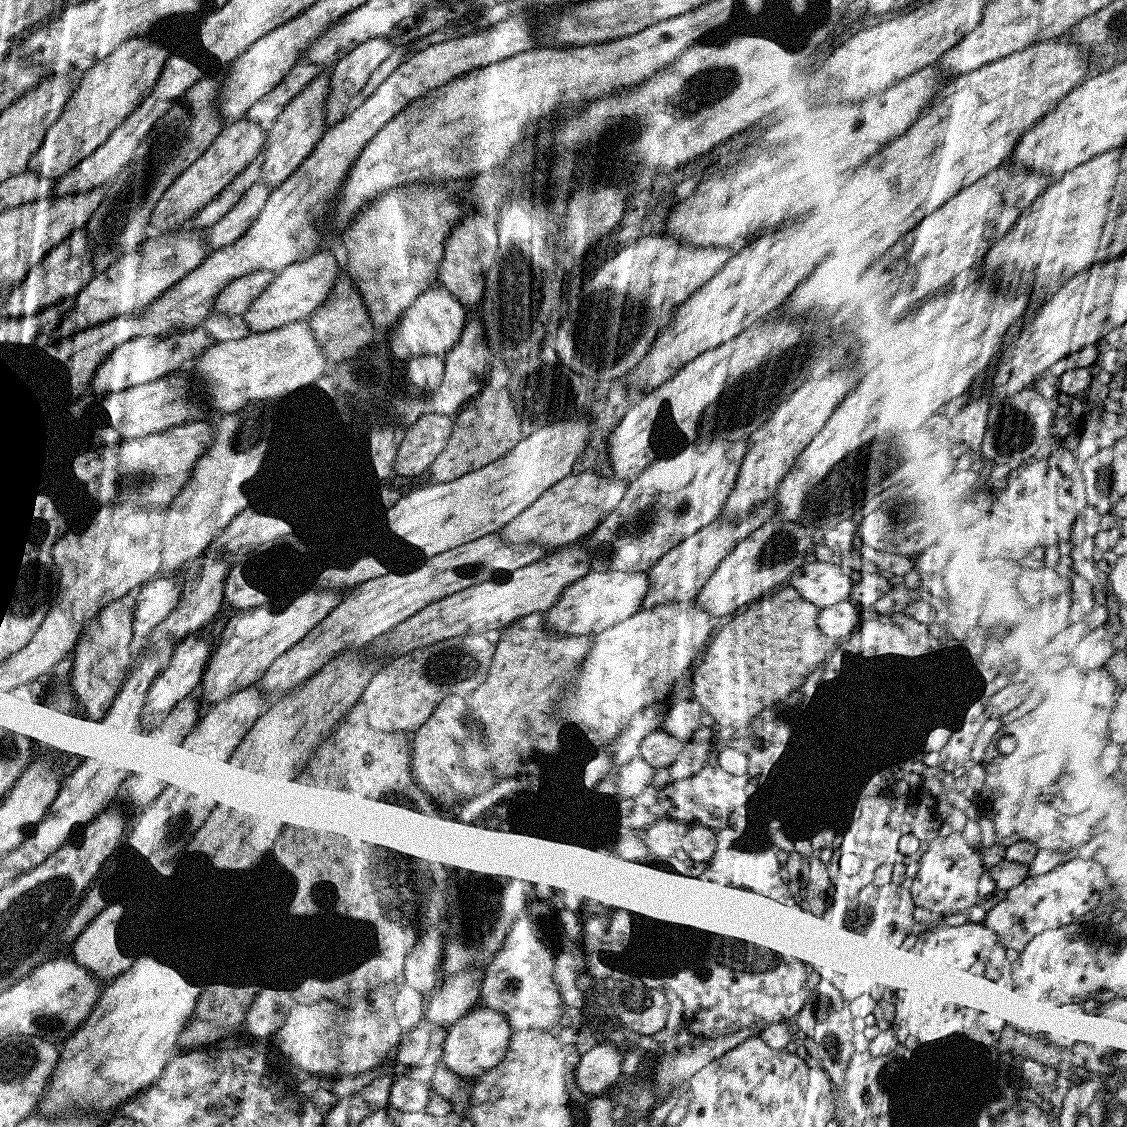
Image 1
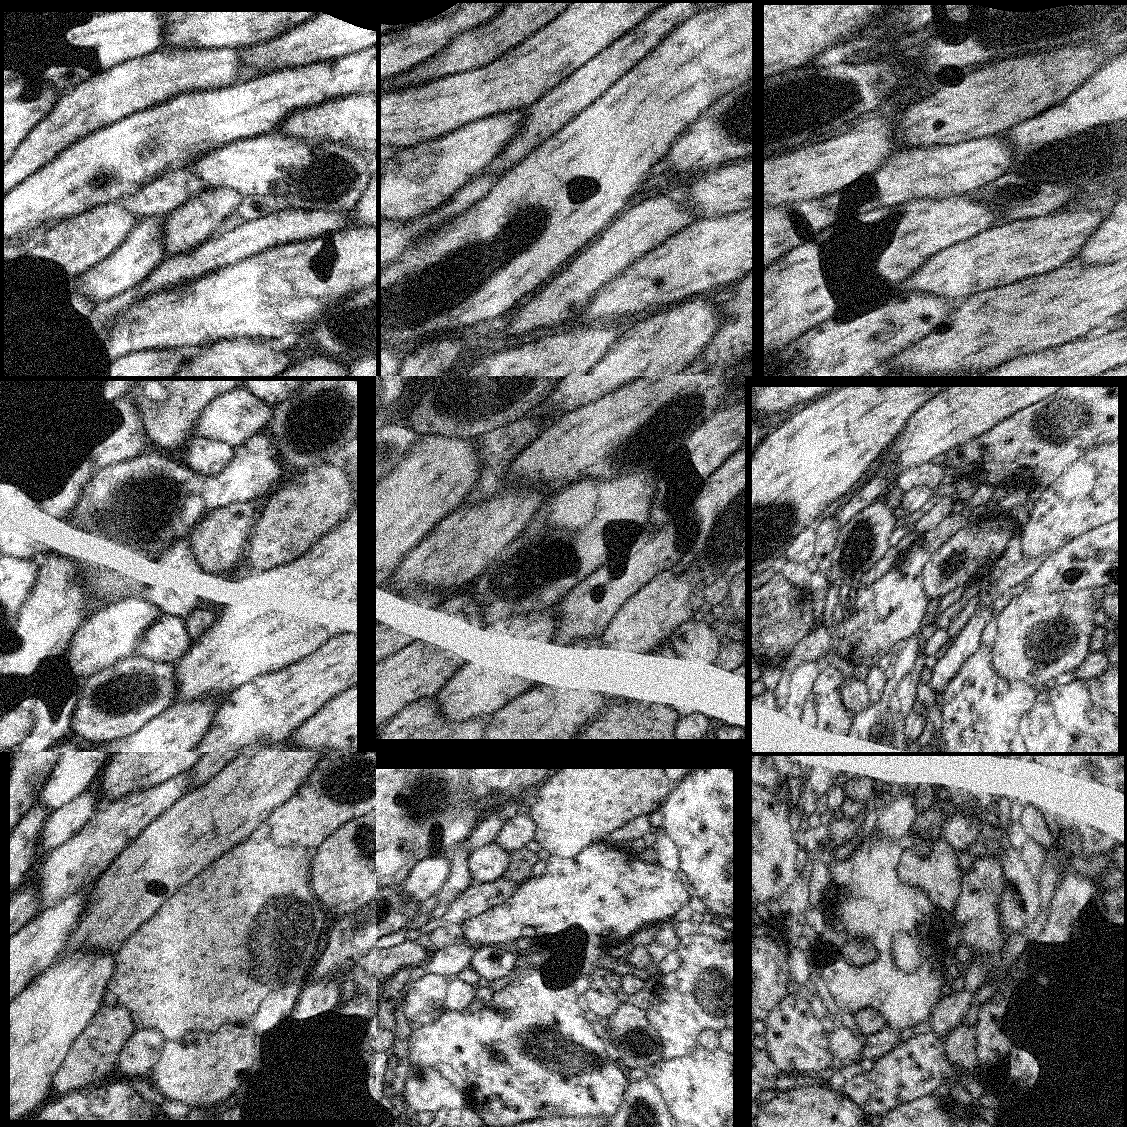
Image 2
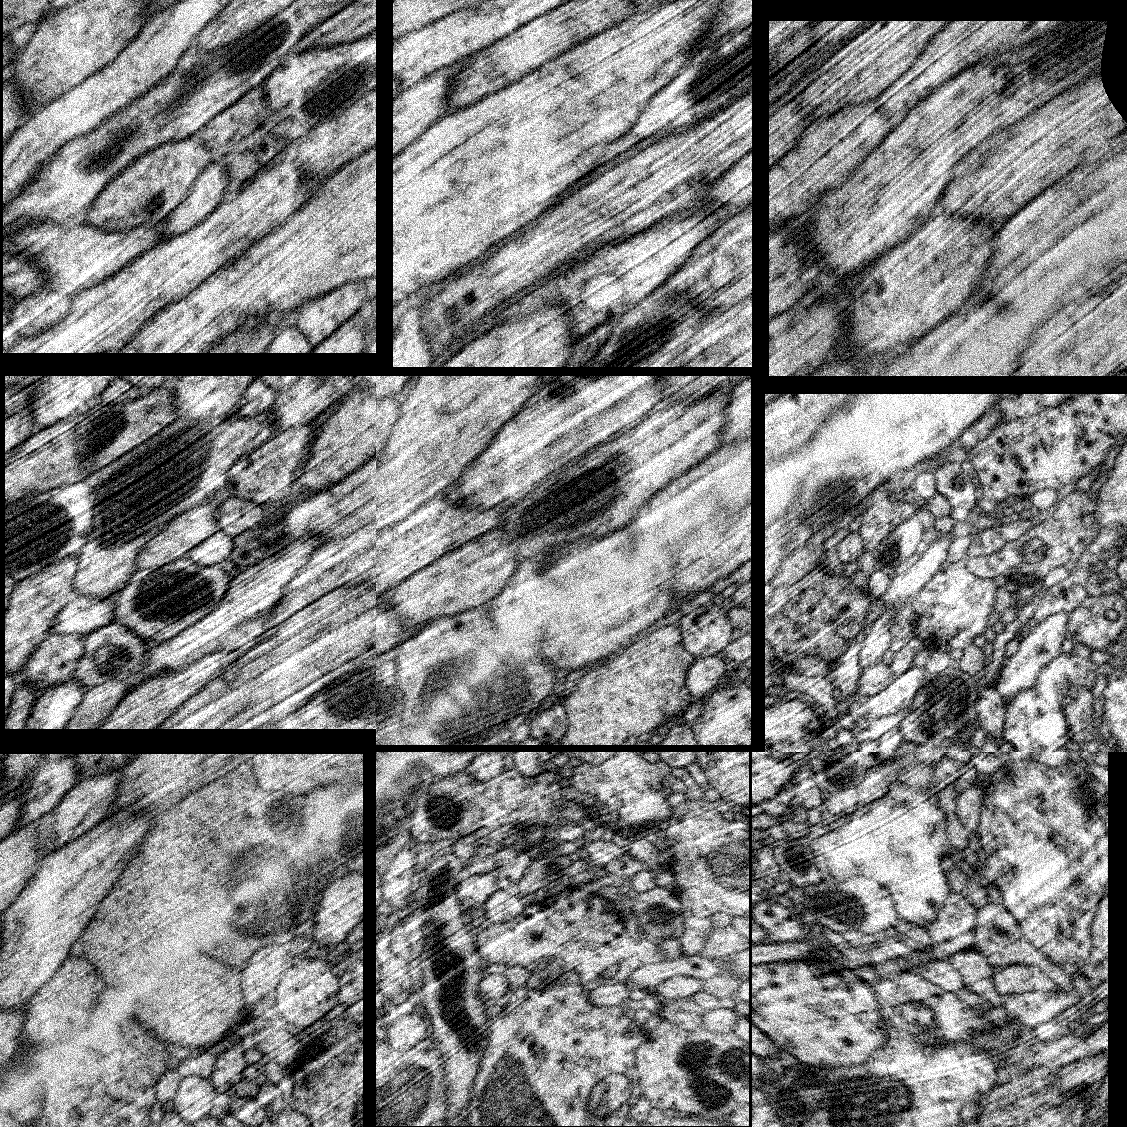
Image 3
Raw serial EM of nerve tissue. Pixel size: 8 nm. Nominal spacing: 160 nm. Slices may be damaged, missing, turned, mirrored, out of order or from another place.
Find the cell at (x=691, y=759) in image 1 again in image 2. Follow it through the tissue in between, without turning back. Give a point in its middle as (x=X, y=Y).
(x=480, y=899)

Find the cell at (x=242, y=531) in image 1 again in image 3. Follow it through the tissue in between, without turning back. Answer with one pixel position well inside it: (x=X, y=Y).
(x=184, y=535)

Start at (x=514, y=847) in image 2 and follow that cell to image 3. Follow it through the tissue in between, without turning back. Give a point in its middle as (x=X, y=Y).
(x=551, y=726)

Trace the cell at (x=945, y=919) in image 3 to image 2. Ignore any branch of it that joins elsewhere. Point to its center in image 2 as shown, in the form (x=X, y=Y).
(x=949, y=1013)

